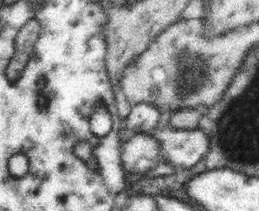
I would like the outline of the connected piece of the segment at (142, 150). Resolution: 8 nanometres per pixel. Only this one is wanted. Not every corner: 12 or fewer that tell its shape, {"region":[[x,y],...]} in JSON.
{"region":[[131,133],[121,143],[127,173],[164,163],[161,142],[152,133]]}

